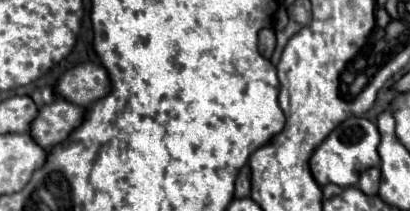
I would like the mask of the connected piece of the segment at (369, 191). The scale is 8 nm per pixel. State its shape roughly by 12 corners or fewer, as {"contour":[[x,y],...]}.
{"contour":[[373,167],[363,171],[359,189],[375,195],[379,189],[381,170]]}

